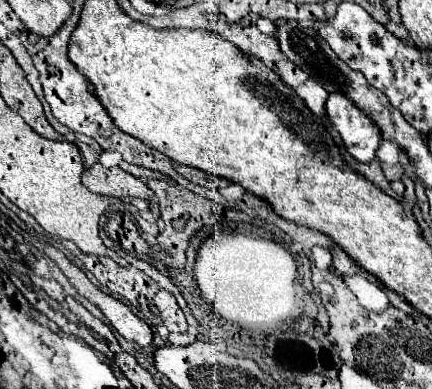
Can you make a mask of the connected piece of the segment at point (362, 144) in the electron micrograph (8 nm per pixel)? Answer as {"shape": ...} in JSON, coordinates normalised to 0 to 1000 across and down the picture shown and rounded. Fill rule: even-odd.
{"shape":[[[771,239],[752,265],[752,296],[785,337],[803,388],[826,414],[850,419],[868,409],[882,342],[863,332],[863,316],[854,311],[854,301],[845,301],[845,290],[836,290],[822,270],[808,270],[808,260],[799,260],[799,249],[789,249],[785,239]]]}

